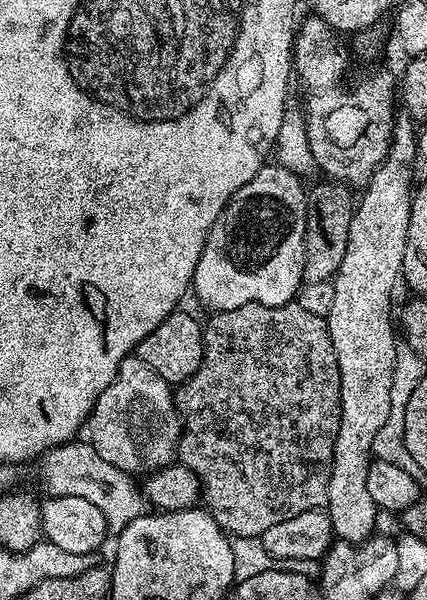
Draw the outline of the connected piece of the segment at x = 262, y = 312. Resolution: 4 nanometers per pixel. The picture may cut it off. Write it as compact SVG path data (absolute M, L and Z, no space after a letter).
M292 300L283 306L262 306L261 304L245 304L241 308L233 308L232 310L221 310L210 315L211 319L205 322L203 326L203 359L197 368L197 372L193 372L193 376L189 376L184 382L178 383L177 389L174 391L175 409L181 419L181 433L177 443L177 458L182 465L192 470L199 478L201 487L201 498L205 503L206 509L215 518L215 523L223 529L228 535L236 538L259 538L268 530L273 528L273 524L281 524L281 520L293 520L293 516L301 516L301 512L309 512L310 510L318 510L327 505L327 489L329 488L329 476L331 475L331 465L333 464L333 444L337 440L337 432L339 431L339 421L341 420L341 372L337 368L337 356L333 352L333 340L327 331L327 320L321 316L313 316L313 312L305 312L305 308L299 306L298 301Z

